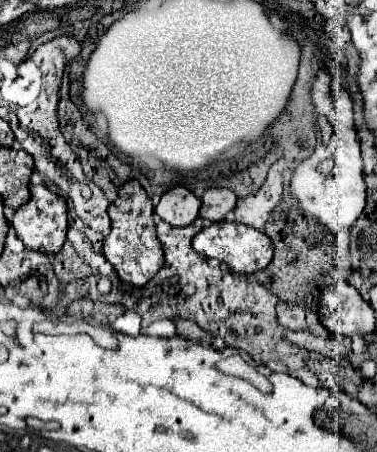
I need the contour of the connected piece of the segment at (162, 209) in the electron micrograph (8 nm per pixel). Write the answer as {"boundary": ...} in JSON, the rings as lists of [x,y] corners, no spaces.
{"boundary":[[[178,185],[168,189],[160,203],[156,205],[156,213],[162,221],[170,223],[172,227],[186,227],[198,217],[200,199],[194,197],[186,187]]]}

